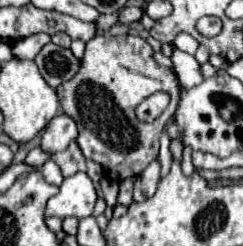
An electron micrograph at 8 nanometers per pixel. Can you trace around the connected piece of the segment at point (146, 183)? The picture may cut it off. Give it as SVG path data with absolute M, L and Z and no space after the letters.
M155 159L155 161L151 161L149 167L137 177L135 189L133 189L133 199L135 199L135 201L145 201L145 199L149 199L149 197L155 193L157 183L159 183L159 171L161 171L161 165L159 165L159 161Z

